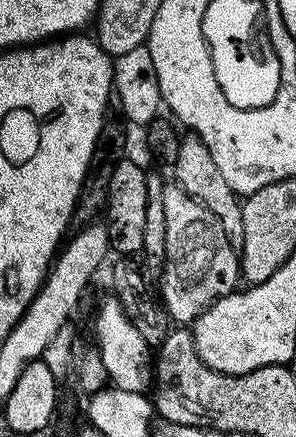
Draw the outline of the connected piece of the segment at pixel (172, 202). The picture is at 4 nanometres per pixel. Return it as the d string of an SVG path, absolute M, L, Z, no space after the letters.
M176 182L166 183L163 209L167 242L165 267L159 279L159 298L174 325L189 326L219 297L238 287L239 252L231 246L227 230L223 230L215 214L211 214L211 210L190 192L184 192Z

